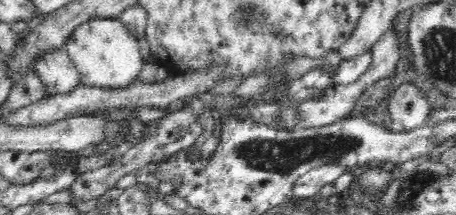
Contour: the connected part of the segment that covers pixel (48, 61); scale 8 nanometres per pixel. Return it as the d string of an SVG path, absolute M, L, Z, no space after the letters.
M66 48L44 53L36 61L35 72L43 87L43 97L64 95L82 85L78 68L72 63Z

